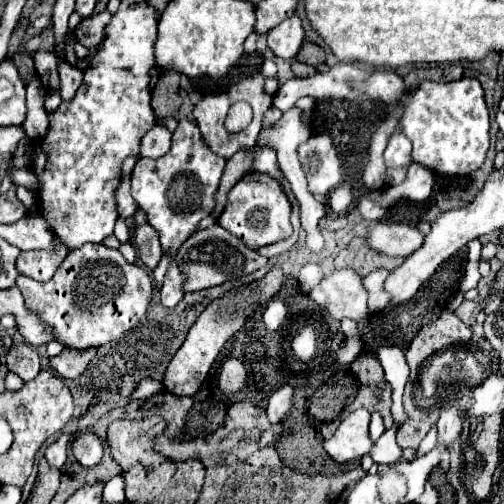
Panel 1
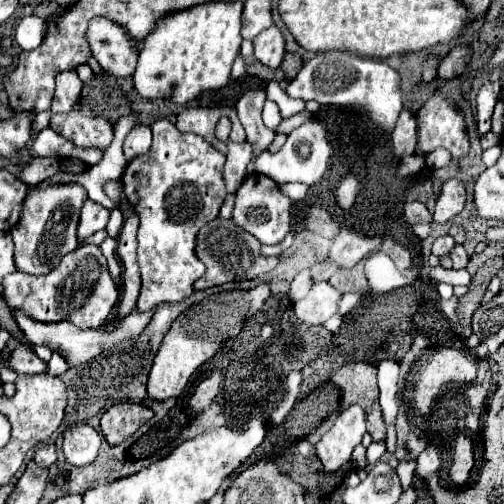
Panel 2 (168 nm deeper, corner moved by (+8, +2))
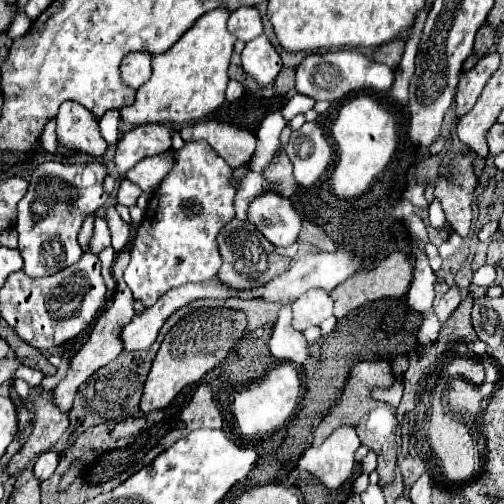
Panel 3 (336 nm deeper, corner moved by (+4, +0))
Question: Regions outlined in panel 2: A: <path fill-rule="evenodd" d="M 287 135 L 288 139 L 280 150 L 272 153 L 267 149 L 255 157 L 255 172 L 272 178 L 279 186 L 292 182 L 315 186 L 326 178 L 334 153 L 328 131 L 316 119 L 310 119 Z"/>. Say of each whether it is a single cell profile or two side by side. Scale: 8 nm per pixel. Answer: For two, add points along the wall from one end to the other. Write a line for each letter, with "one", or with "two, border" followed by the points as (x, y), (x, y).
A: one

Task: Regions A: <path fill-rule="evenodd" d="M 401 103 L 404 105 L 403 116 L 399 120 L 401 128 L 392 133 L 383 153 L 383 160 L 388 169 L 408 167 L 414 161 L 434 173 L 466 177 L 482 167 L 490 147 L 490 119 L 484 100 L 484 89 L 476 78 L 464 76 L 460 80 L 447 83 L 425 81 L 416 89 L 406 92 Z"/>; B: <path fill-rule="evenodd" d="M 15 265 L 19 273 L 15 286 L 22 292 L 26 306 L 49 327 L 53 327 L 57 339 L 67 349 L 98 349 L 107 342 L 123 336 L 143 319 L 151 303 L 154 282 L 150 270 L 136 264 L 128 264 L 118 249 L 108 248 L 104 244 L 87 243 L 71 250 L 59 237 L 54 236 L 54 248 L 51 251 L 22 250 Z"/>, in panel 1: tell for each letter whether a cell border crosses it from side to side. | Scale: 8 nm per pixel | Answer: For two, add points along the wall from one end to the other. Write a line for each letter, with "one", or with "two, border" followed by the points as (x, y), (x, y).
A: two, border (400, 128), (412, 145), (410, 153), (412, 161)
B: two, border (71, 251), (46, 280), (39, 280), (22, 273), (19, 274)

